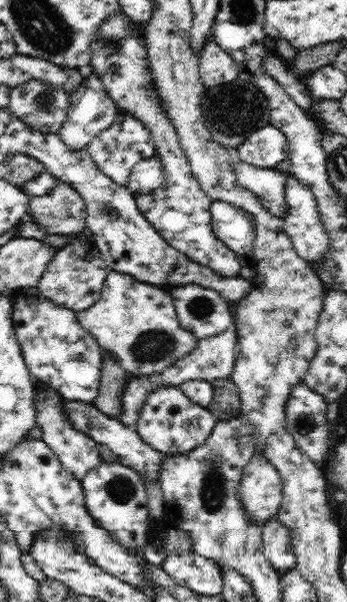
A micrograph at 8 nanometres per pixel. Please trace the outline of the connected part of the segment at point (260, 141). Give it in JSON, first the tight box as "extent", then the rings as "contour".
{"extent":[233,124,289,169],"contour":[[[268,124],[241,141],[234,148],[233,155],[252,166],[274,169],[282,160],[289,158],[289,148],[287,135],[279,127]]]}

